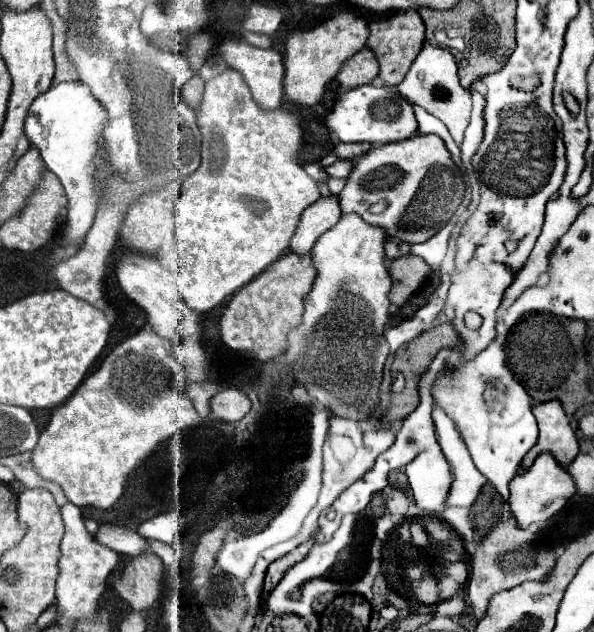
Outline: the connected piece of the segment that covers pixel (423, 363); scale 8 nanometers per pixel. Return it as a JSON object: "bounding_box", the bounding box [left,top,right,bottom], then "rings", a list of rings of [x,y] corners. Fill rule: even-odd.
{"bounding_box":[380,323,460,427],"rings":[[[444,323],[438,325],[430,331],[424,331],[422,335],[418,335],[414,341],[402,345],[396,355],[394,355],[394,363],[392,363],[392,399],[390,399],[390,407],[386,411],[386,415],[380,419],[382,427],[386,427],[388,423],[394,425],[398,419],[406,419],[418,405],[418,379],[420,375],[428,369],[428,365],[432,363],[434,355],[444,349],[444,347],[456,347],[460,343],[460,337],[454,333],[452,325]]]}

